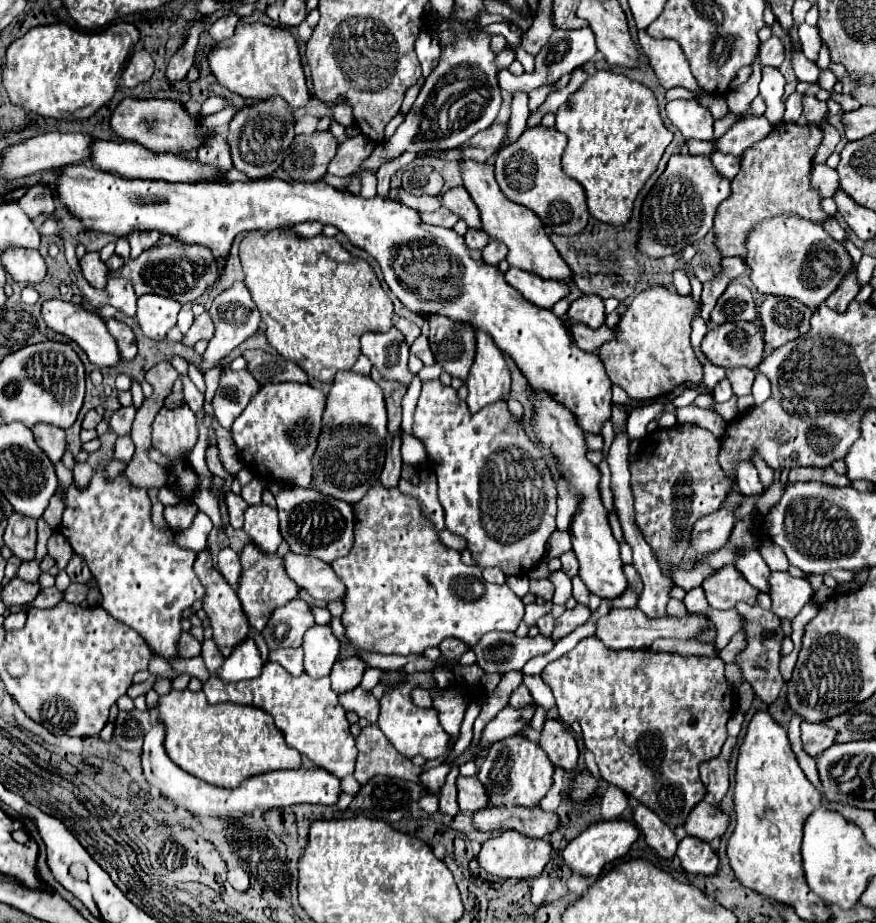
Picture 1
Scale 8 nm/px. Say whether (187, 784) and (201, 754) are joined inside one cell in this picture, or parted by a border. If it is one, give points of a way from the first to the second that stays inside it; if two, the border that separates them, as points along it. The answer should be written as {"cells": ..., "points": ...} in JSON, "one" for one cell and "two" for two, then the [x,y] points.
{"cells":"two","points":[[164,741],[164,748],[169,759],[181,767],[183,771],[202,779],[205,783],[209,783],[209,785],[229,789]]}

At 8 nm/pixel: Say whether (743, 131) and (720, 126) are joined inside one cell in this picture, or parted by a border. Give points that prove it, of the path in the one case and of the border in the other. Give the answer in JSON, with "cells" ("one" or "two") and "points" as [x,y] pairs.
{"cells":"two","points":[[714,141],[719,139],[719,137],[723,137],[745,115]]}

